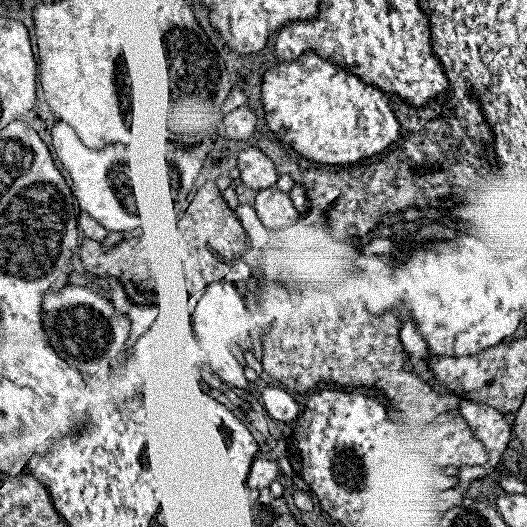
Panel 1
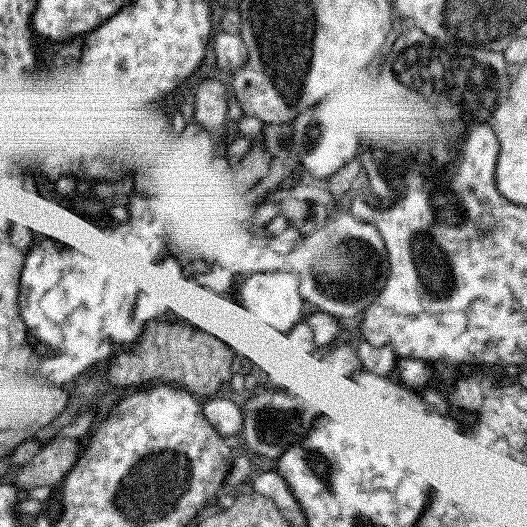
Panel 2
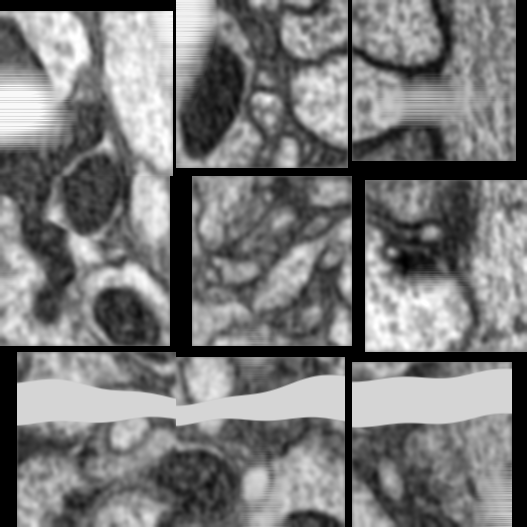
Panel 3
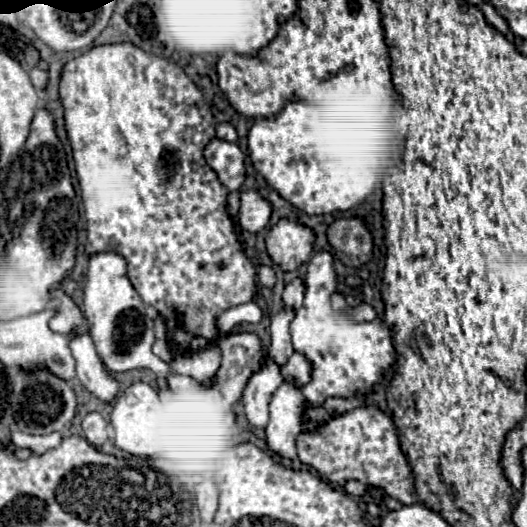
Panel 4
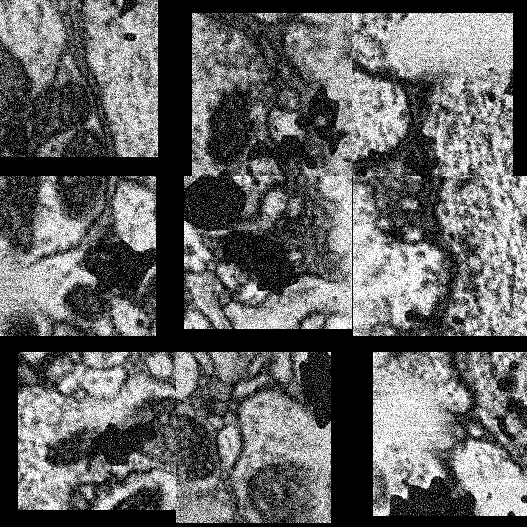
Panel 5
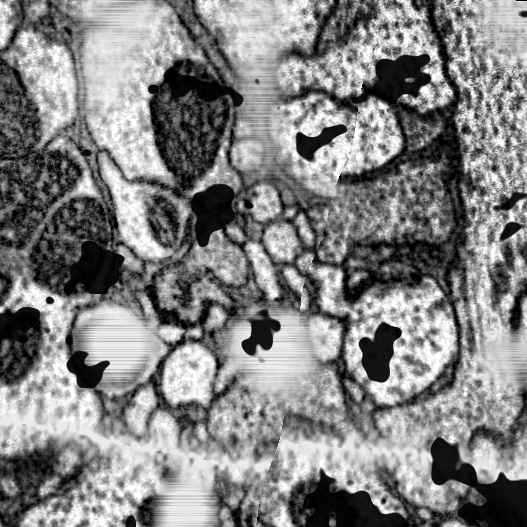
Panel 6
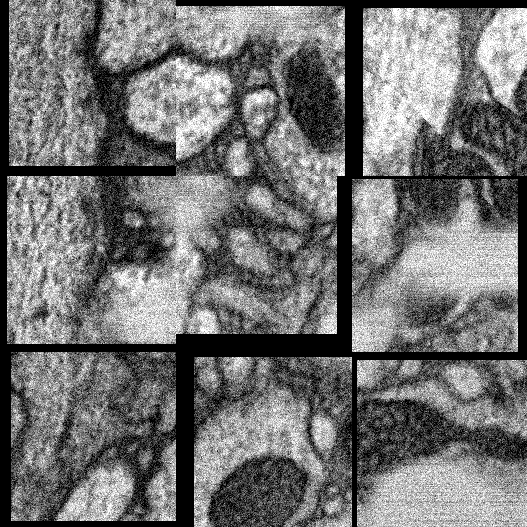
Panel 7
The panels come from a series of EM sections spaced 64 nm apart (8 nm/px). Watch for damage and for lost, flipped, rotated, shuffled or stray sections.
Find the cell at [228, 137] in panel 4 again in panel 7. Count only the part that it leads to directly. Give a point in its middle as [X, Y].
[255, 76]

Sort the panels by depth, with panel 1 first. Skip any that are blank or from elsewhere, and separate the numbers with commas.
1, 6, 2, 3, 7, 5, 4

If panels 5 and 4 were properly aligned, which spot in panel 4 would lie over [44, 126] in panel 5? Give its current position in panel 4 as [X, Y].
[15, 192]

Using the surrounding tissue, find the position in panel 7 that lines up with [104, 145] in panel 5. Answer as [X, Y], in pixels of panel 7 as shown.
[426, 148]

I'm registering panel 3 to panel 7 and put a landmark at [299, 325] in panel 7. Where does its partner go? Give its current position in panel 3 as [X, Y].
[247, 378]

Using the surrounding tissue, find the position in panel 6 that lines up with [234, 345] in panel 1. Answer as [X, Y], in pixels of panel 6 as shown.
[182, 412]

